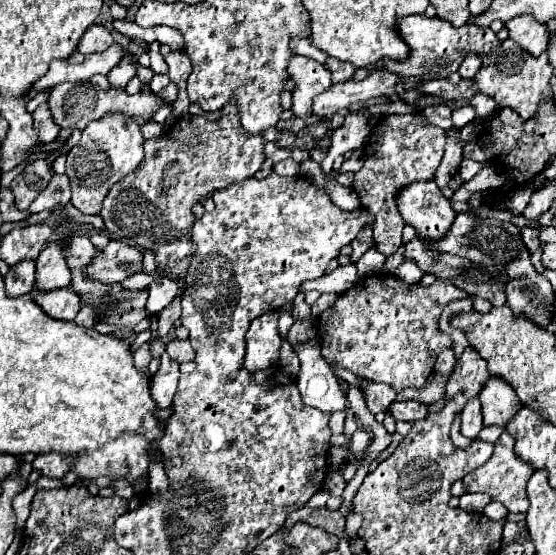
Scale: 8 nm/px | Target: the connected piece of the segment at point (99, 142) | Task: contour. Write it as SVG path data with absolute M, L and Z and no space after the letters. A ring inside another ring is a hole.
M109 114L103 120L91 122L69 154L67 154L67 176L71 180L71 204L83 214L99 214L103 198L115 182L119 182L129 172L135 172L143 162L143 144L139 124L133 118L123 118L123 114Z

